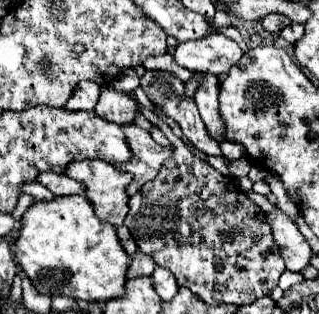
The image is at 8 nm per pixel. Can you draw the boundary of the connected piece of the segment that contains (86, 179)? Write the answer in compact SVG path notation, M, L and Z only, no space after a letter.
M101 160L71 162L65 174L85 184L87 198L95 206L95 212L101 220L113 226L123 224L129 212L129 196L125 194L125 188L129 186L129 180L133 180L133 174L125 174Z

